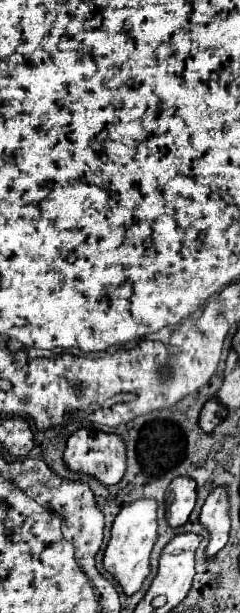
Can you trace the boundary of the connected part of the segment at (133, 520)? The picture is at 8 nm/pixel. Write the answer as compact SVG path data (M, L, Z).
M139 499L123 507L113 521L111 539L103 553L103 567L123 587L125 595L133 595L135 591L139 591L143 581L149 577L151 573L149 555L155 541L157 541L157 503L153 499Z

